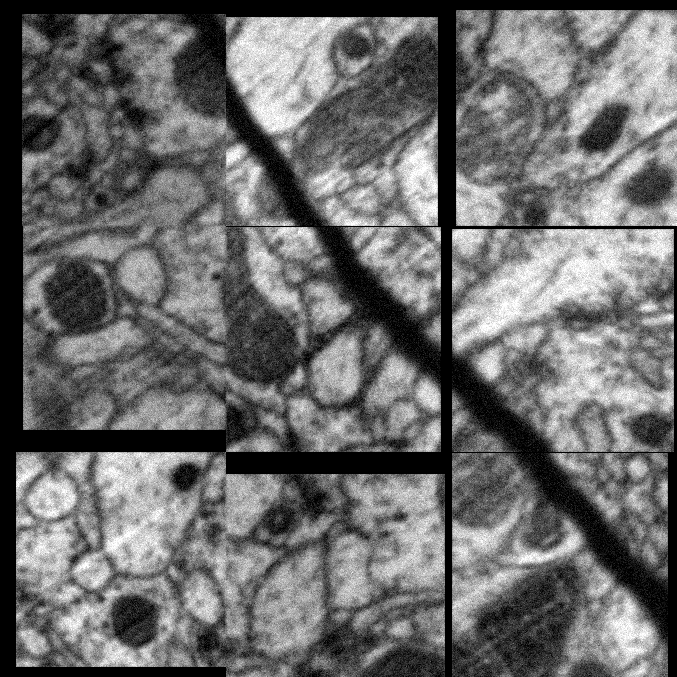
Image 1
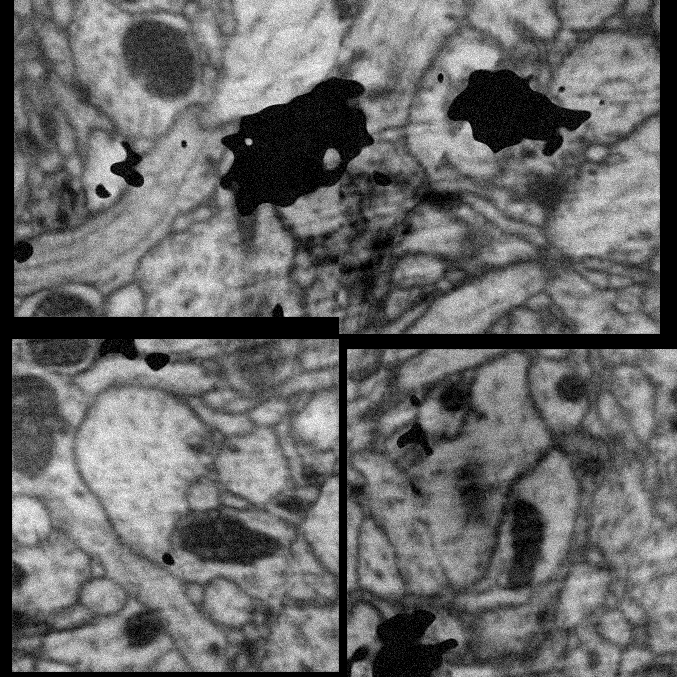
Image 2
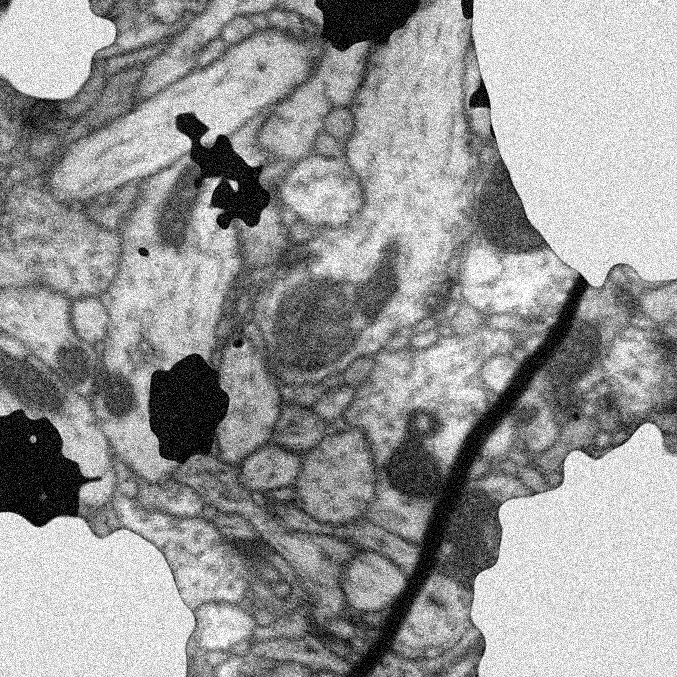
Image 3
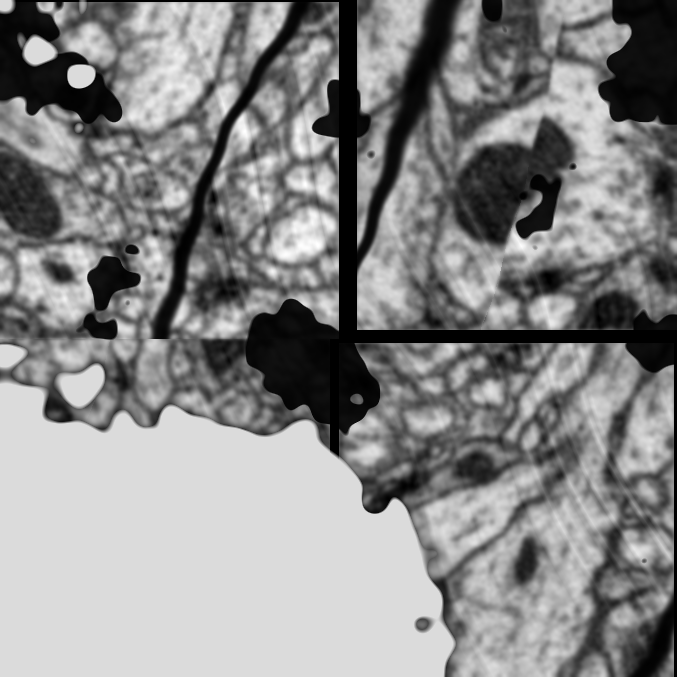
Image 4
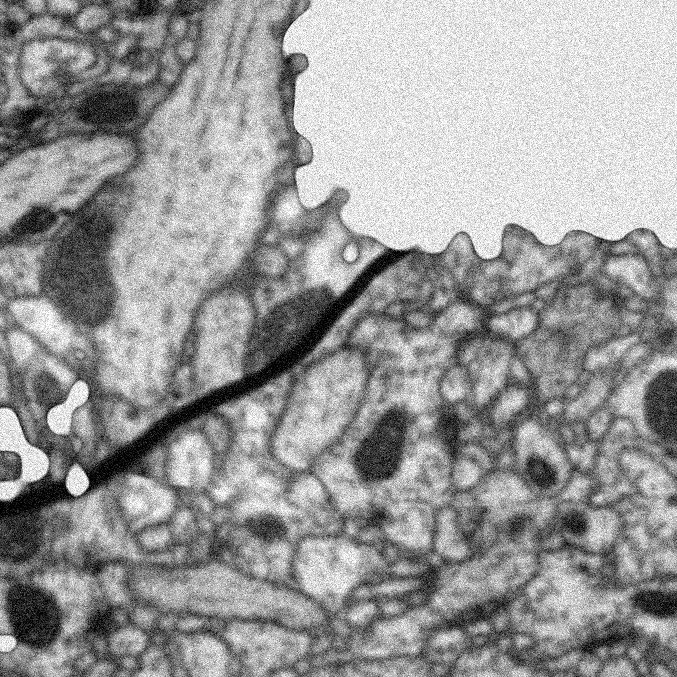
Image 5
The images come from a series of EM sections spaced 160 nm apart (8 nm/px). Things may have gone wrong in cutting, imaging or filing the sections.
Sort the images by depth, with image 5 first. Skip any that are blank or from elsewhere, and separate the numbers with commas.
5, 4, 3, 2, 1

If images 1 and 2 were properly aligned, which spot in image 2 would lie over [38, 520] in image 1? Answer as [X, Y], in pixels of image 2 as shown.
[31, 540]

